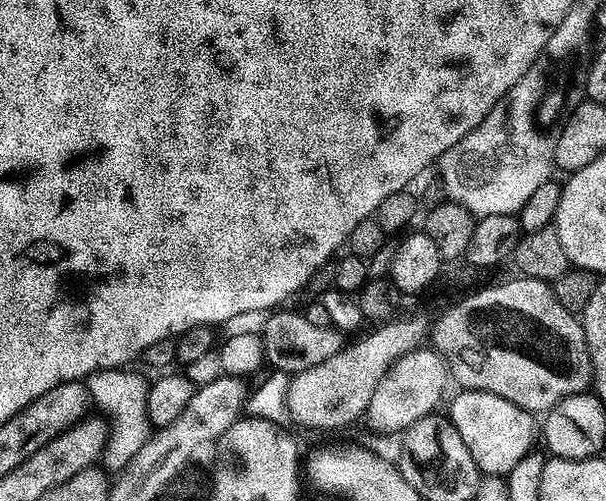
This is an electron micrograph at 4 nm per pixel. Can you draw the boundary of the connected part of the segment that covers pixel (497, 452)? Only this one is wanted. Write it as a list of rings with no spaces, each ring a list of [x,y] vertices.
[[[463,389],[450,402],[448,417],[456,428],[458,438],[464,440],[472,460],[476,460],[482,474],[505,476],[535,449],[536,418],[530,411],[504,400],[504,396],[489,394],[483,390]]]

